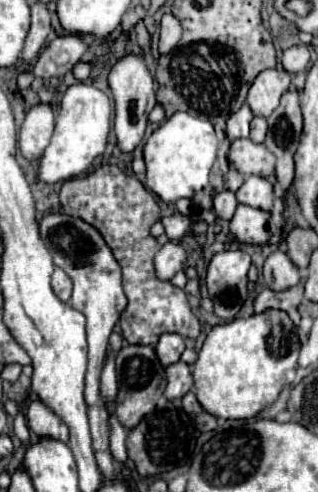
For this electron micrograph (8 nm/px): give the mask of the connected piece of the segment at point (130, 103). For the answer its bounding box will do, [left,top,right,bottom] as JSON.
[108,52,156,152]

